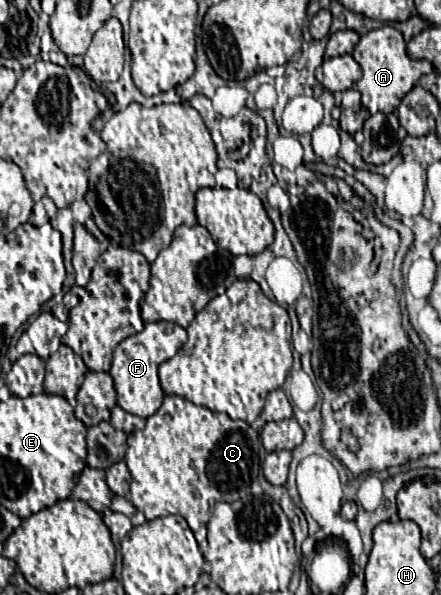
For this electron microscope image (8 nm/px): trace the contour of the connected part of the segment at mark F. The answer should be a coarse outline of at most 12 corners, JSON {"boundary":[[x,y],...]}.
{"boundary":[[170,321],[114,349],[118,405],[154,415],[164,399],[158,365],[186,343]]}

